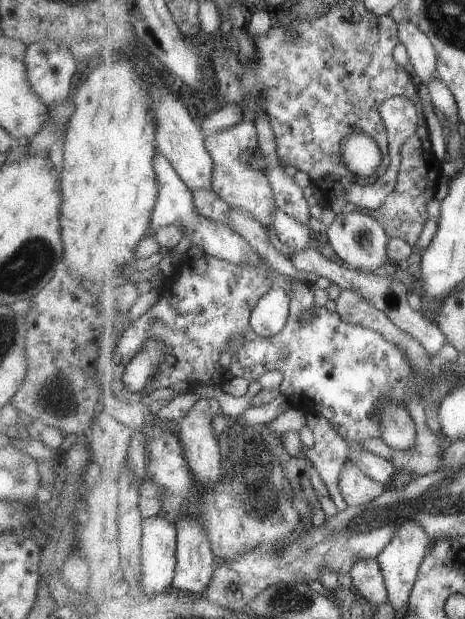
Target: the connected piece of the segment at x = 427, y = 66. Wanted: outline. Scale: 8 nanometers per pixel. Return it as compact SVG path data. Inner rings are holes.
M411 19L403 20L398 25L400 41L403 42L410 53L410 63L414 74L421 79L421 83L428 83L437 76L438 53L428 34Z

